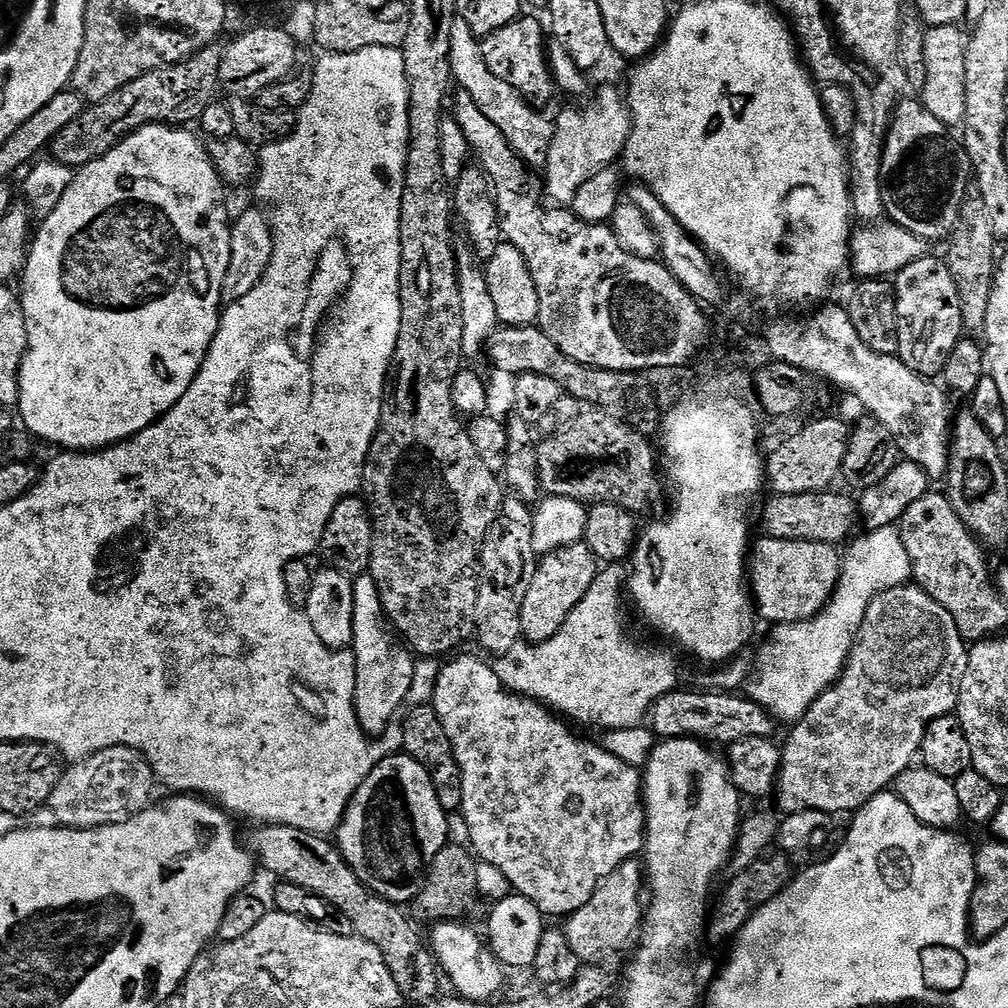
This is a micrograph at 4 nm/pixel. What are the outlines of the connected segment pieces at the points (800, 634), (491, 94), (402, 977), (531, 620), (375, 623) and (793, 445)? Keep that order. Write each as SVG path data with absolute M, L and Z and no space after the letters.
M899 527L874 529L865 531L863 535L857 535L851 541L852 549L848 553L846 551L843 553L840 583L825 608L812 620L775 625L771 629L773 630L772 641L761 650L760 657L756 660L756 668L754 664L754 671L746 684L747 695L777 722L783 722L783 720L795 722L808 713L812 703L839 680L848 662L848 655L852 652L852 643L855 642L858 630L866 618L866 610L870 602L874 597L892 588L905 587L912 580L910 554L906 552L906 542L903 541Z
M453 19L450 62L455 83L466 94L470 94L470 98L474 98L478 110L482 110L482 114L486 114L486 118L490 118L490 122L494 122L494 126L498 126L498 130L502 130L502 138L506 138L506 142L510 142L512 151L528 165L529 169L543 169L547 165L550 142L554 138L553 121L547 120L540 113L543 111L537 110L527 100L523 100L514 89L506 86L506 82L502 82L502 78L494 78L494 74L490 74L490 66L486 66L486 62L482 58L480 45L481 41L472 32L466 20Z
M269 824L257 828L260 829L252 836L250 851L259 867L261 864L266 871L273 872L277 881L302 886L302 890L310 890L310 894L342 910L342 914L350 918L353 933L361 940L378 946L405 1001L413 1000L414 1003L424 1006L429 1000L437 999L439 992L436 991L440 988L440 978L442 980L437 959L430 951L425 937L420 937L419 930L415 928L417 925L410 916L408 921L401 905L393 904L391 900L369 890L344 861L344 855L331 839L285 824Z
M584 542L545 555L539 561L530 594L526 594L526 602L522 604L523 639L529 644L541 644L554 638L554 634L562 630L566 618L570 618L574 606L578 606L582 598L586 598L590 586L594 586L597 571L596 556Z
M361 574L353 579L352 585L354 638L350 650L356 656L356 717L363 732L368 733L369 737L378 738L393 723L395 716L392 715L400 707L405 707L414 682L416 660L394 635L390 621L384 614L379 587L374 578L370 574Z
M828 416L796 432L785 444L780 444L766 456L766 484L777 496L786 494L814 494L833 487L847 454L850 428L842 421Z

